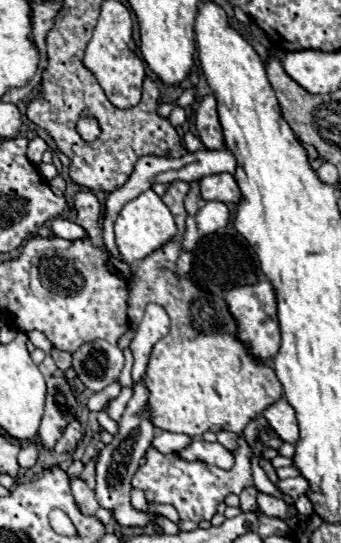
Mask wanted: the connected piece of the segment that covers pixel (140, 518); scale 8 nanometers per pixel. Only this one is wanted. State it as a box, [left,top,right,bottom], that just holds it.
[94,379,156,527]

